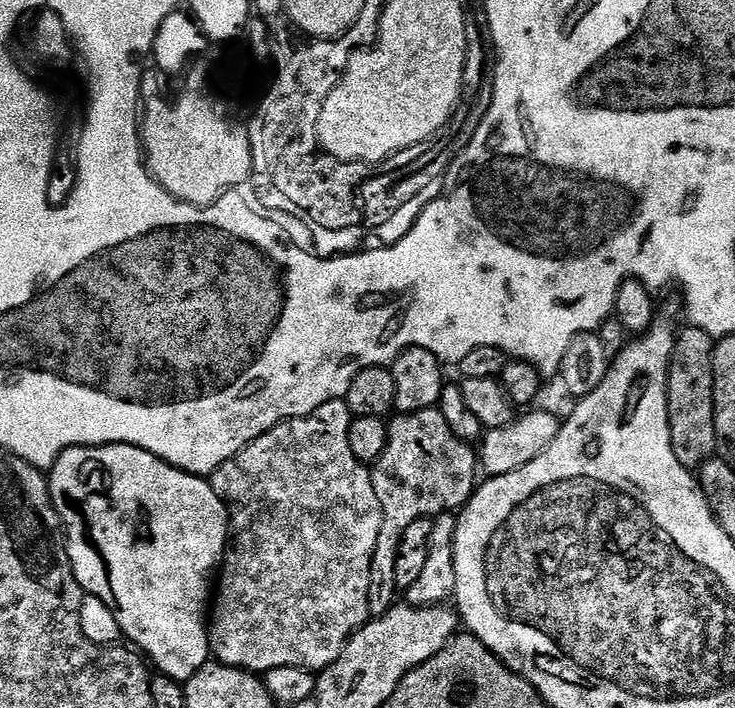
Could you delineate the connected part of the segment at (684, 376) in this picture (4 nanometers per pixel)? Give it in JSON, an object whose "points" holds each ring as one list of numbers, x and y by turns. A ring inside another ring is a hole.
{"points":[[684,326,676,332,676,345,668,367,668,417,670,418,670,442,674,446,674,458,689,470,699,469,701,464,717,455,716,427,714,426,714,350,716,340,706,330]]}

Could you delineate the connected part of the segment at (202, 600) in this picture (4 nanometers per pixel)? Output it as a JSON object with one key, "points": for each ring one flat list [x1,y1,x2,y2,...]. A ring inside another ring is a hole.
{"points":[[101,444,86,448,68,448,52,463,47,478,48,493,60,519,60,526,64,529,64,542,68,545,68,557,80,587,87,595,102,598,102,602,106,602,106,606,110,606,114,618,118,618,118,626,123,639,125,641,133,640,137,644,135,647,151,661,154,668,154,663,156,663,155,671,159,675,168,676,171,680,187,682,202,665,209,663,210,660,210,645,208,643,210,588,208,592,208,579,211,576,213,579,217,575,218,569,223,565,224,554,228,551,230,543,228,507,224,505,222,498,218,498,218,494,205,477,191,476,189,472,183,472,180,468,175,468,173,464,168,464,133,444]]}

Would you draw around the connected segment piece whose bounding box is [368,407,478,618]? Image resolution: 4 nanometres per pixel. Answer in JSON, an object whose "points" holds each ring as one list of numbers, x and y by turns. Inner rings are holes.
{"points":[[439,407,427,408,391,417,388,441,370,471,374,494,378,494,384,515,382,534,378,534,378,546,374,546,374,558,370,566,368,614,375,618,386,615,397,603,394,566,398,562,398,542,402,542,406,526,410,526,410,522,435,518,449,510,463,509,478,484,478,456,473,445,459,440,454,430,450,430]]}

